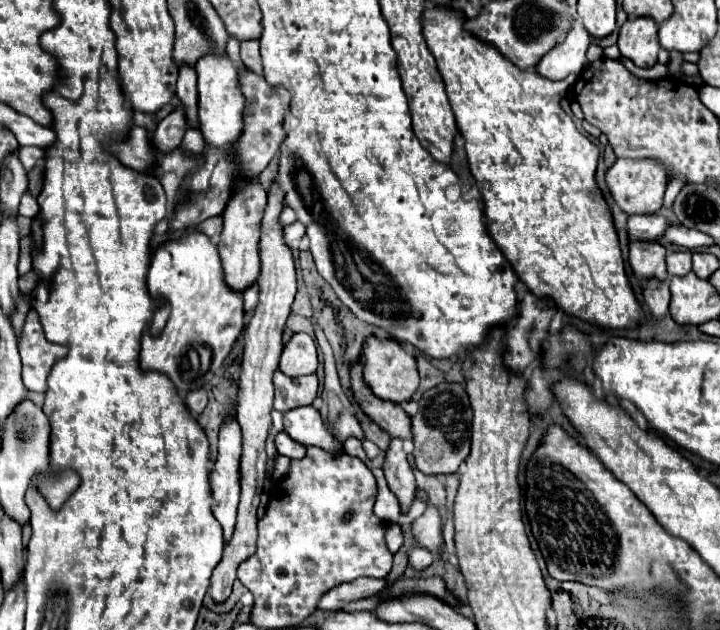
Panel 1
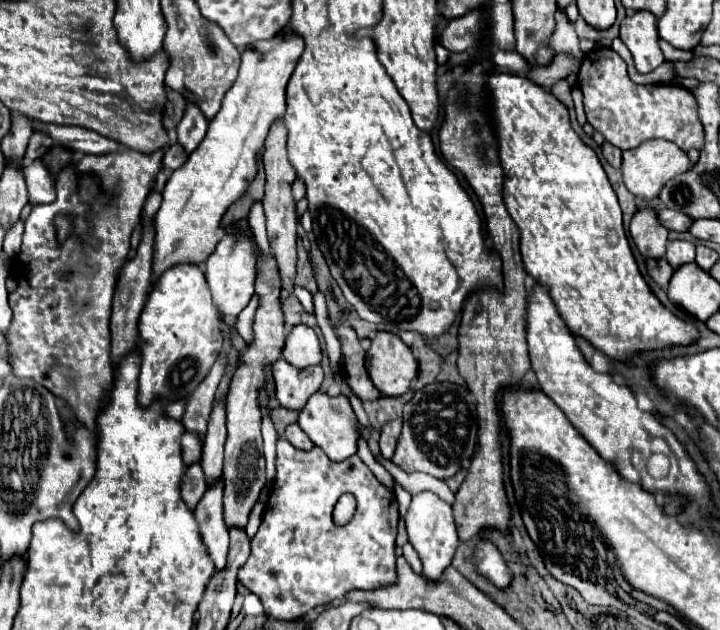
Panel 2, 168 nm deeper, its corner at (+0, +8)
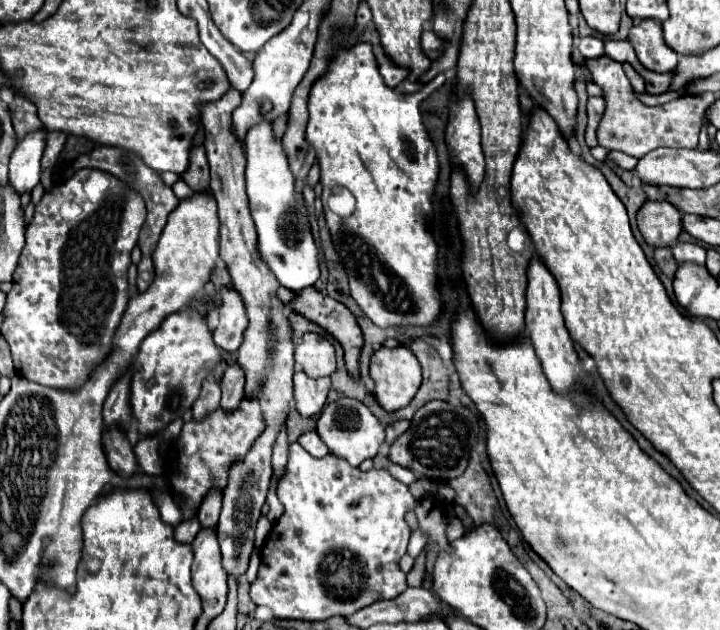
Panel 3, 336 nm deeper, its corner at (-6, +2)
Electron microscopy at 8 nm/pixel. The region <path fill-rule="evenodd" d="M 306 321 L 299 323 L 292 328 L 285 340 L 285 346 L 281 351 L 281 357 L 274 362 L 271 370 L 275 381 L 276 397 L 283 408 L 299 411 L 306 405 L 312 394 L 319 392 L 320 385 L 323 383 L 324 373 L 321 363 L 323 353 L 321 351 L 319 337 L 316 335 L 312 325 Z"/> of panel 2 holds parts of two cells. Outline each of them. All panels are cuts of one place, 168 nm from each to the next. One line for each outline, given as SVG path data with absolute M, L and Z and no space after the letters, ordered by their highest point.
M305 322L292 328L281 351L281 358L300 369L319 365L323 357L318 335L312 325L306 326Z
M280 357L271 370L275 381L276 397L283 408L299 411L312 394L319 392L324 373L320 365L295 368Z

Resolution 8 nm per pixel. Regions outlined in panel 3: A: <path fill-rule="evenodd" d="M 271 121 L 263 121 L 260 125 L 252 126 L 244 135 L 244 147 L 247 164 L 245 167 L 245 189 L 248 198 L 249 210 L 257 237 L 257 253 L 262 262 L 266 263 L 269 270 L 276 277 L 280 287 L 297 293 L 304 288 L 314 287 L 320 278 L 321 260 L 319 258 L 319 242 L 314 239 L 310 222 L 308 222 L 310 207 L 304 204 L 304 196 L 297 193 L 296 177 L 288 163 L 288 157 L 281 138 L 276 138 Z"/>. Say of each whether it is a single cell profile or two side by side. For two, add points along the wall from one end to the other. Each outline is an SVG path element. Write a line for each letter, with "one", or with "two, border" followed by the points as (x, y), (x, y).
A: one

